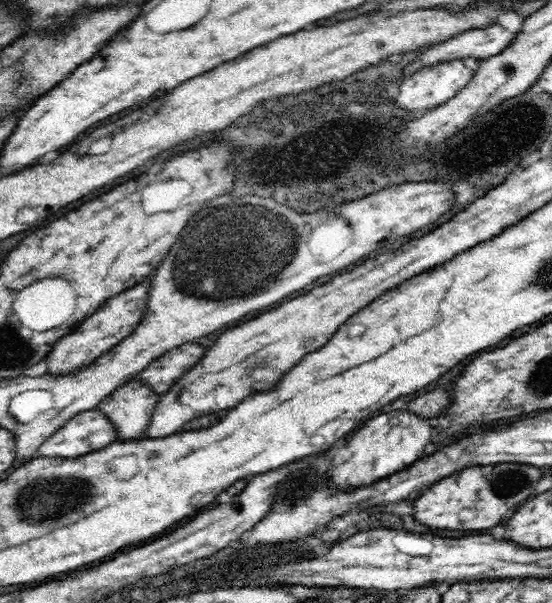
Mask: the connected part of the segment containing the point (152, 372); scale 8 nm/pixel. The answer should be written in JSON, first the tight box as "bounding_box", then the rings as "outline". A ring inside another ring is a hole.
{"bounding_box":[134,342,205,395],"outline":[[[198,342],[183,343],[153,360],[134,378],[147,383],[155,393],[163,395],[185,372],[203,358],[205,348]]]}

